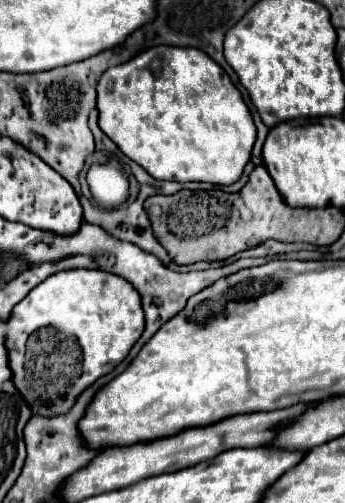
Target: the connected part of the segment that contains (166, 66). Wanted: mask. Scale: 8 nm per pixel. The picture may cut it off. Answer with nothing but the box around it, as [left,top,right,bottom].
[97,46,255,184]

